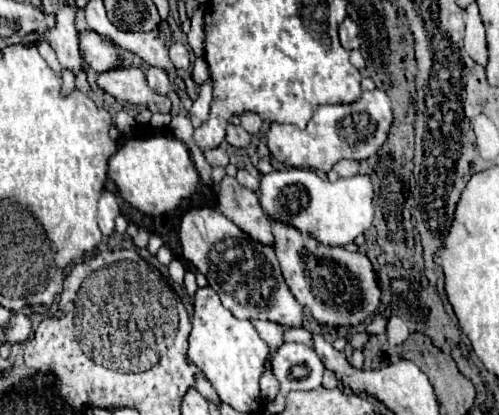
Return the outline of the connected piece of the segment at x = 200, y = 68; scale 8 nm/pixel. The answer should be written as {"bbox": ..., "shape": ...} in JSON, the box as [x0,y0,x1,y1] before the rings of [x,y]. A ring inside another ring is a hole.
{"bbox":[192,56,210,84],"shape":[[[202,56],[196,58],[196,62],[194,62],[194,70],[192,70],[192,76],[194,76],[194,82],[198,82],[198,84],[202,84],[202,82],[206,82],[206,80],[210,78],[208,64],[206,64],[206,60],[204,60]]]}

